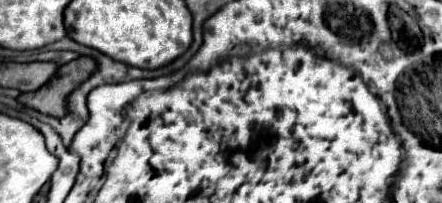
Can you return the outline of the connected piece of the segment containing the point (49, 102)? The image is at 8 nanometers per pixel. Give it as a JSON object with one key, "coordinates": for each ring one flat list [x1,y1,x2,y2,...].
{"coordinates":[[79,56,77,60,59,66,57,74,35,92,21,94,17,100,29,108,35,108,43,114,61,118,67,114,67,96,79,88,93,72,97,70,97,60,89,56]]}

